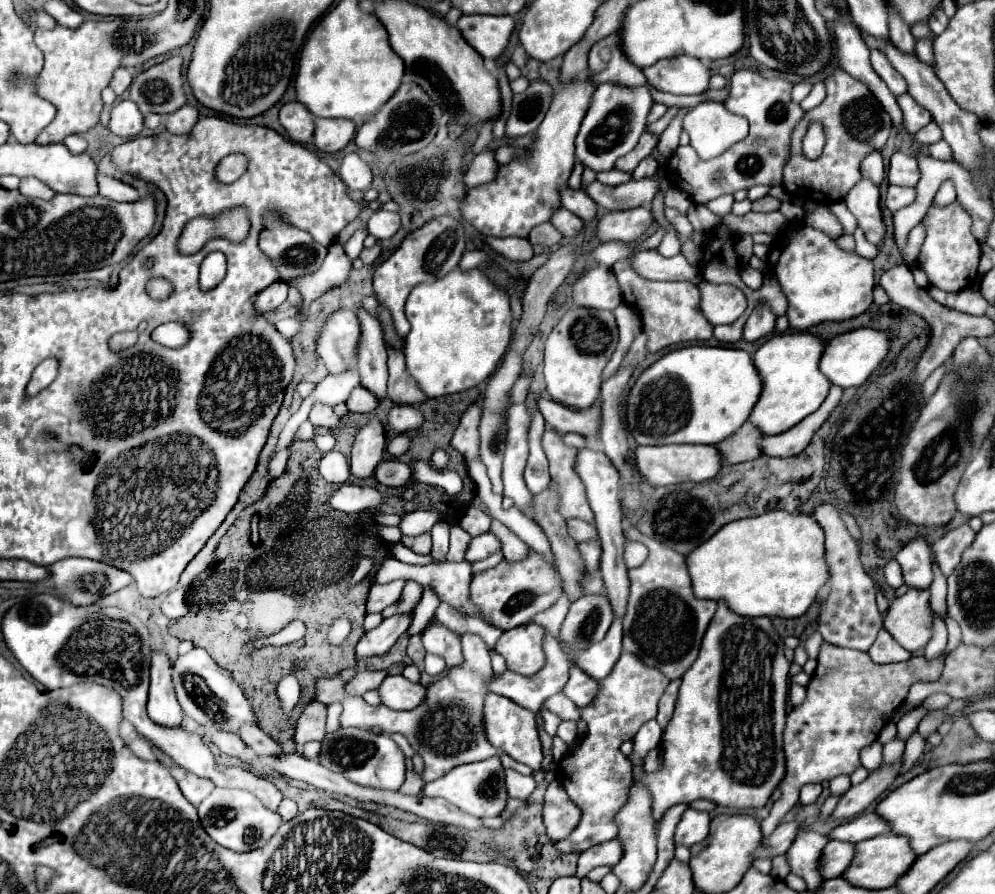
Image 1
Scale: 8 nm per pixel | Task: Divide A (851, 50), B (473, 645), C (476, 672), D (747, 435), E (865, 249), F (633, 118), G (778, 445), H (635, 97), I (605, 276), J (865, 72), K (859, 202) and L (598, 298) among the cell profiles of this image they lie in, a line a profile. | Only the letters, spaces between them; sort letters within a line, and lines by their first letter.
A J
B C
D
E
F H
G
I L
K

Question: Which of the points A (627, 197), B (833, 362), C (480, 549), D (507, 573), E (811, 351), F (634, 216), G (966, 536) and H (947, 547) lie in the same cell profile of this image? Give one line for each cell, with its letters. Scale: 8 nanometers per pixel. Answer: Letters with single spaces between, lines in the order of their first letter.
A
B
C
D
E
F
G H

